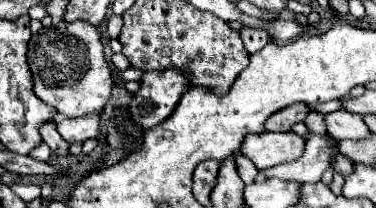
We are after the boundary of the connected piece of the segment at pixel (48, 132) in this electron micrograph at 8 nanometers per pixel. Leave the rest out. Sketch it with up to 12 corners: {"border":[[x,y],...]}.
{"border":[[53,122],[39,126],[43,142],[57,154],[67,156],[69,144],[61,140]]}

